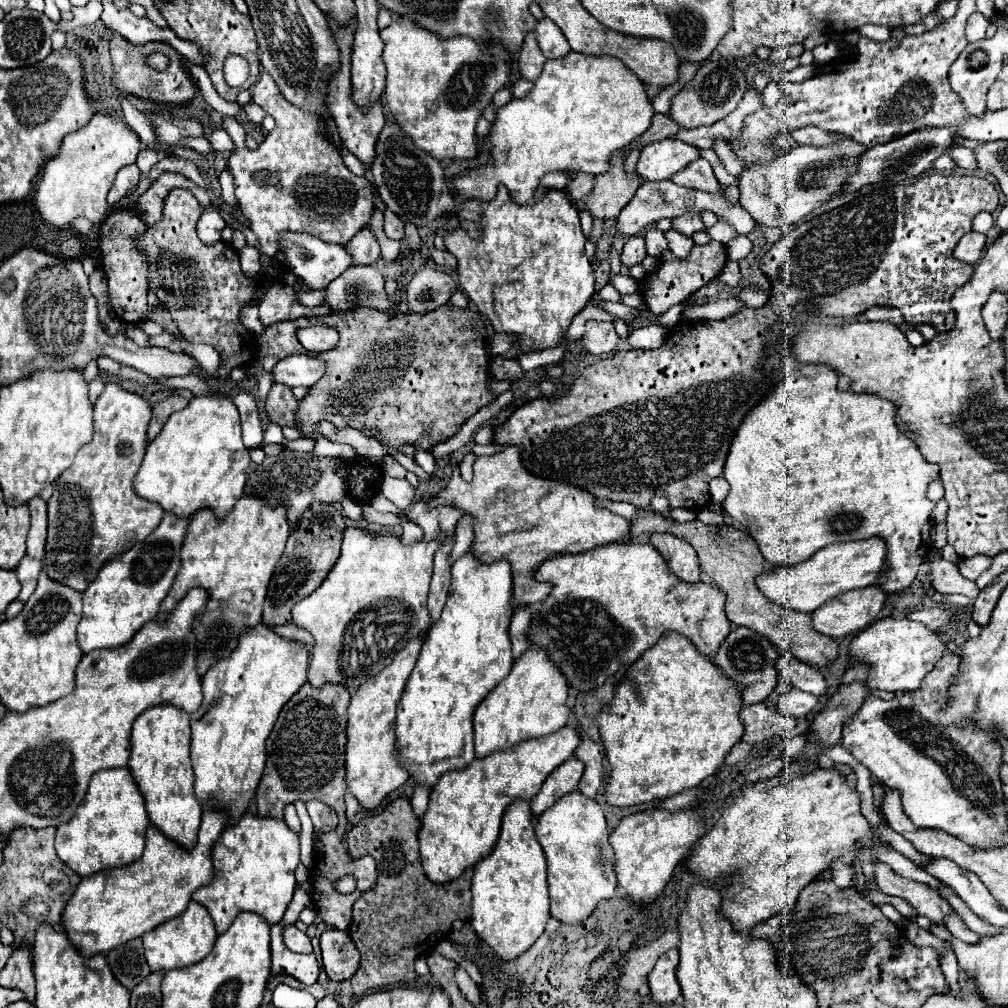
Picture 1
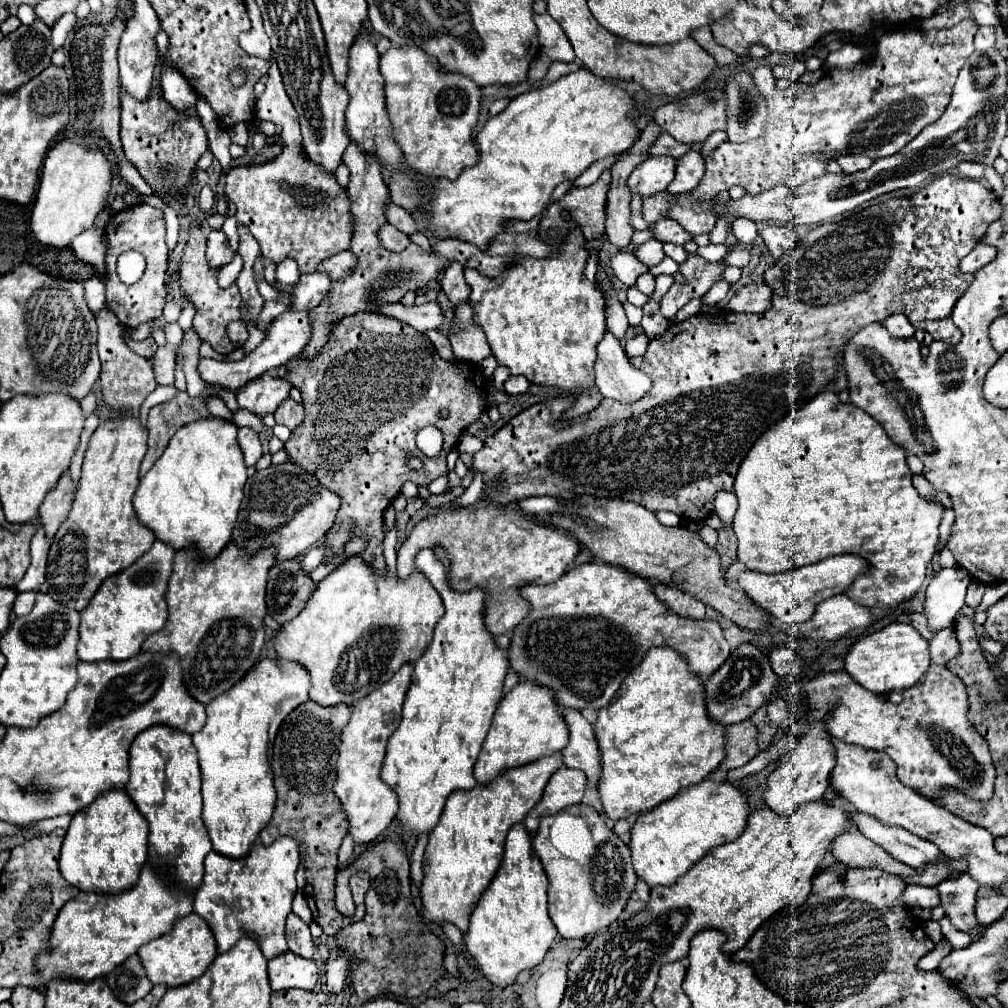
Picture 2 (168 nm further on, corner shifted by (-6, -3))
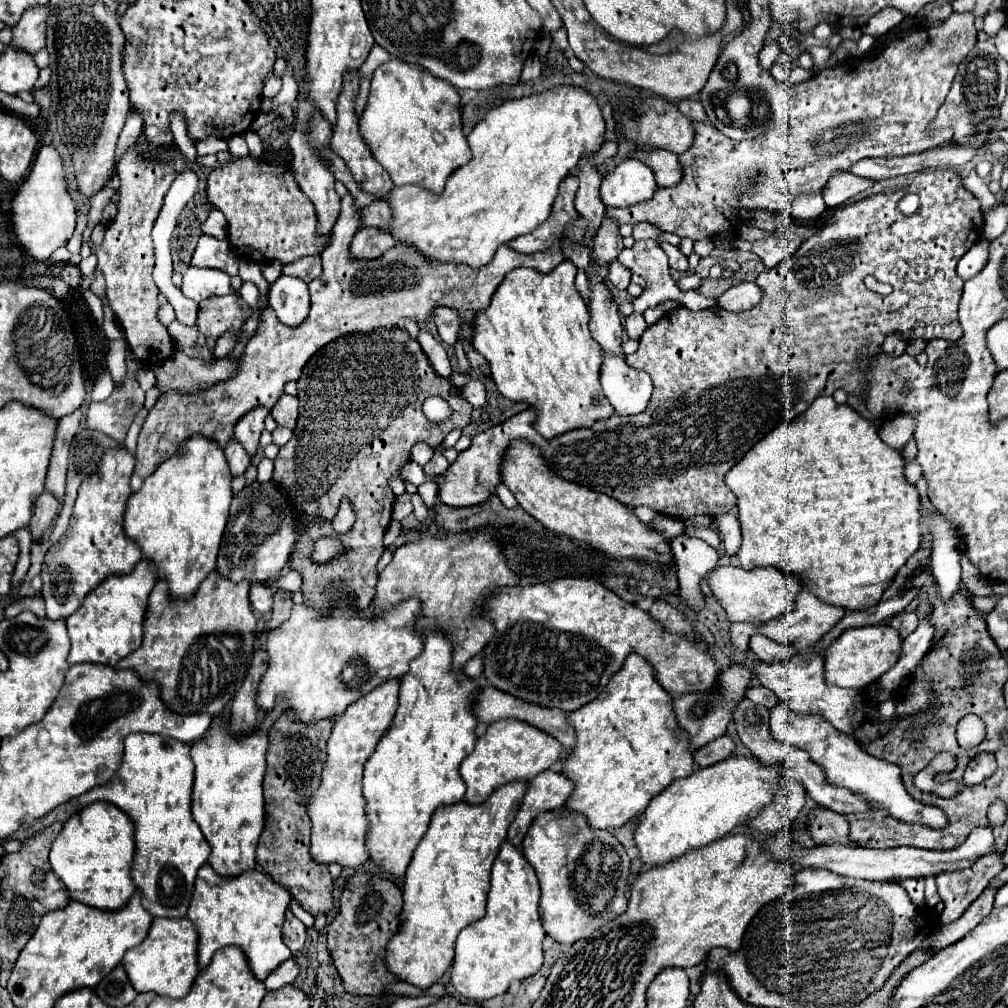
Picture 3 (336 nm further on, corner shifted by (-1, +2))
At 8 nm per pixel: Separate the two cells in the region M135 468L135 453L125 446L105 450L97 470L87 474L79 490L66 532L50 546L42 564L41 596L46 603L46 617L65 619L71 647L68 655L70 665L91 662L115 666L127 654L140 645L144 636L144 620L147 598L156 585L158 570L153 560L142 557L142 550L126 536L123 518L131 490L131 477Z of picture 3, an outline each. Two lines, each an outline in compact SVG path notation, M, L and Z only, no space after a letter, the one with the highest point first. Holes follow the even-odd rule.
M125 446L105 450L97 470L87 474L79 490L66 532L50 546L42 564L41 596L46 603L46 617L65 619L74 614L84 598L106 577L126 574L142 559L142 550L126 536L123 518L131 490L135 453Z
M142 557L132 571L108 576L89 592L80 608L65 618L71 640L70 665L91 662L116 667L119 660L142 645L147 598L159 580L156 564Z

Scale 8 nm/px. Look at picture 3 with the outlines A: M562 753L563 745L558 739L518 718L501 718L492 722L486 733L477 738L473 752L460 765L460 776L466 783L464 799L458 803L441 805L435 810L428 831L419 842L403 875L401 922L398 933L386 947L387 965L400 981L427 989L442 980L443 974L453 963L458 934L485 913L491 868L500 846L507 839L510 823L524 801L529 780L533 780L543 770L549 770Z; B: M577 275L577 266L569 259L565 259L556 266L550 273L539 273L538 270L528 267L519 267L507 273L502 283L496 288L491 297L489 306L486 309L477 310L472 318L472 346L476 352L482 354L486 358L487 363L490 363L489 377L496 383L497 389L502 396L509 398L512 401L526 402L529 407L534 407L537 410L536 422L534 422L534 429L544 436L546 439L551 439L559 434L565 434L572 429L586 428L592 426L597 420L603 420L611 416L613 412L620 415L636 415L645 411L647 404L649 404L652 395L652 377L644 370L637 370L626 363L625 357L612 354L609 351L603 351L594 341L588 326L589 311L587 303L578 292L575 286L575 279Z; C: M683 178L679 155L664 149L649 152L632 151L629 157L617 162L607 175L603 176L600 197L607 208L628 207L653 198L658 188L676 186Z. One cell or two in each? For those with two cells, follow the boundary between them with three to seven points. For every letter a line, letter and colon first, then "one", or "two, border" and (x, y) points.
A: two, border (528, 781), (507, 781), (479, 803), (470, 803), (462, 799)
B: two, border (603, 351), (601, 353), (602, 359), (598, 371), (598, 380), (603, 395), (614, 411)
C: two, border (629, 157), (635, 157), (643, 161), (653, 171), (655, 183), (659, 187)

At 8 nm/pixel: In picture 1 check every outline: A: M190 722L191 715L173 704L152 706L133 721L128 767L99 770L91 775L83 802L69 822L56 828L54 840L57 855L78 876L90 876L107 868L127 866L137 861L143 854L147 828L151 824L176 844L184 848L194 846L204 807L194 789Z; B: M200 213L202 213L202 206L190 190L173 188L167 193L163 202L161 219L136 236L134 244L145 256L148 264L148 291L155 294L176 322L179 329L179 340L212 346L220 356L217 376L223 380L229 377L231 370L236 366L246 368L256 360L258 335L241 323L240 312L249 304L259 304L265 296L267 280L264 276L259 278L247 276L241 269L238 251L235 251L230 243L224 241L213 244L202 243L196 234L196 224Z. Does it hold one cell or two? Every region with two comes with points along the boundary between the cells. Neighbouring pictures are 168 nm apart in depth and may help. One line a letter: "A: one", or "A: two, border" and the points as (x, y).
A: two, border (128, 767), (143, 796), (148, 820), (151, 823)
B: one

